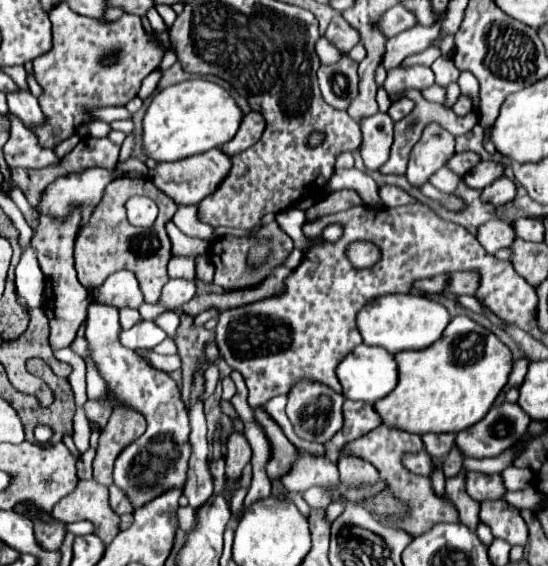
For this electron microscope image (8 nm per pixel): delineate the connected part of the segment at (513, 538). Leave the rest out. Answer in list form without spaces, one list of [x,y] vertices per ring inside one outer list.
[[[505,499],[499,501],[483,501],[481,503],[481,521],[487,523],[493,531],[493,537],[507,539],[511,545],[525,545],[527,543],[527,525],[513,505]]]

